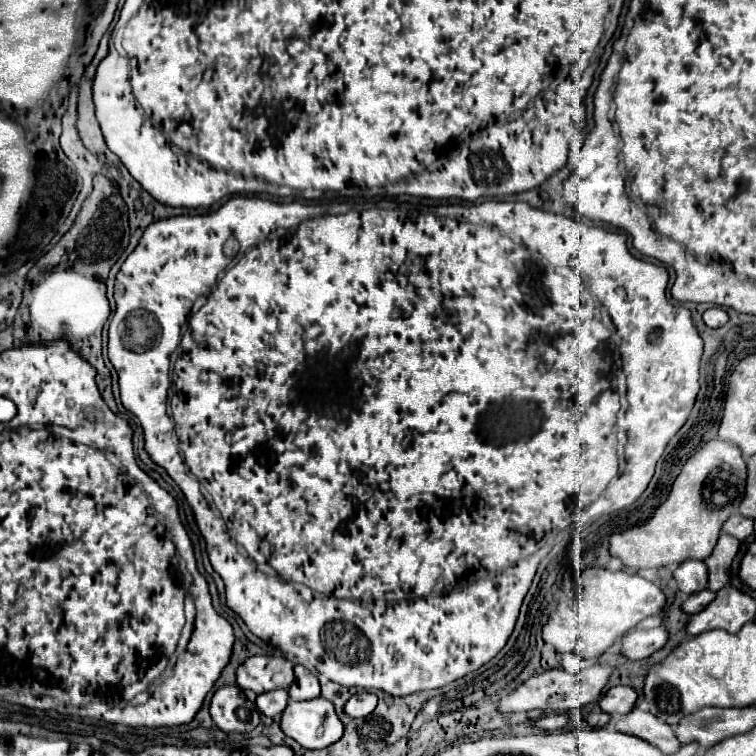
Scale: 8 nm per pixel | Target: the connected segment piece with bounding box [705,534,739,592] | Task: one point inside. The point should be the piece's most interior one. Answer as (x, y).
(719, 562)

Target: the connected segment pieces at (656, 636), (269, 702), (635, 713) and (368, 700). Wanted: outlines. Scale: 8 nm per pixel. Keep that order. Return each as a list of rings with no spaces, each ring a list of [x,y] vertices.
[[[663,626],[653,630],[631,630],[623,636],[621,654],[627,660],[643,660],[649,658],[653,652],[663,648],[667,642],[667,630]]]
[[[271,690],[271,692],[259,694],[257,700],[255,700],[257,708],[259,708],[265,716],[269,716],[269,718],[275,718],[279,712],[283,712],[285,706],[287,706],[287,702],[289,702],[287,690]]]
[[[633,708],[629,714],[625,714],[621,720],[615,722],[615,730],[639,736],[653,746],[657,746],[663,754],[675,754],[681,744],[675,738],[673,726],[663,724],[659,718],[651,716],[651,712],[643,712],[639,708]]]
[[[357,692],[347,700],[345,712],[351,718],[361,718],[361,716],[371,714],[375,710],[375,706],[377,706],[377,696],[373,692]]]

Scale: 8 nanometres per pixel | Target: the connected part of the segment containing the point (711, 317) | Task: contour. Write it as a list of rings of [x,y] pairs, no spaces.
[[[709,308],[705,314],[703,314],[703,322],[709,326],[709,328],[719,328],[723,326],[725,322],[729,320],[727,312],[723,308]]]

